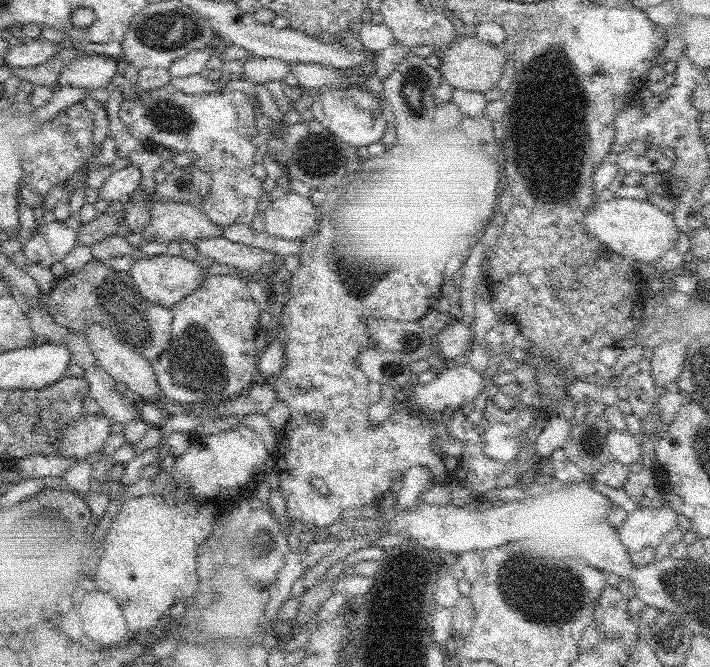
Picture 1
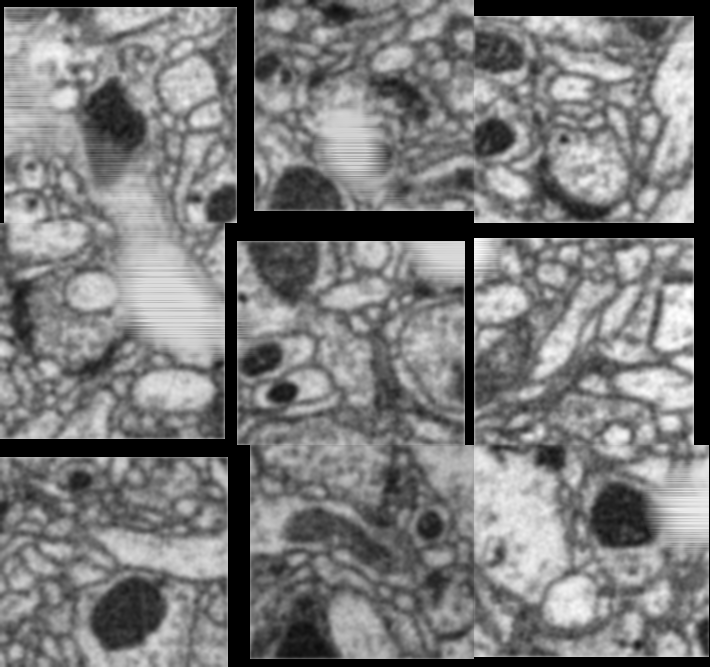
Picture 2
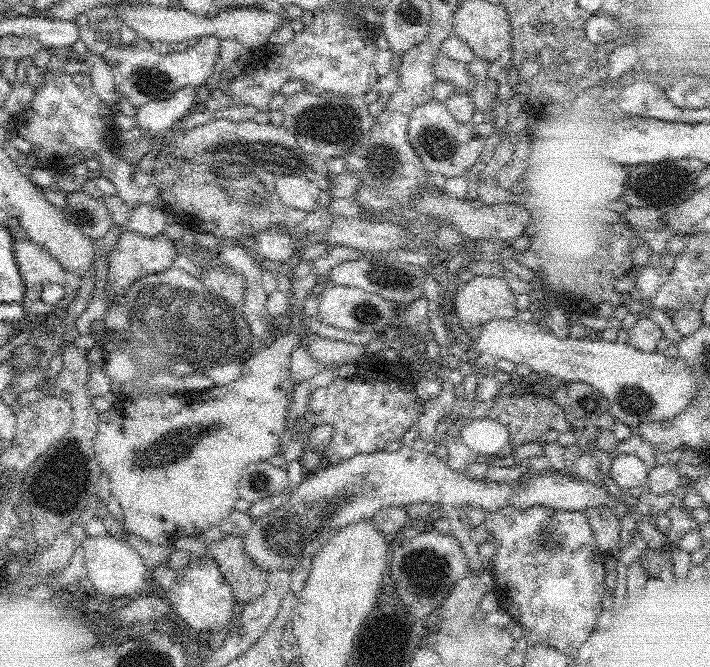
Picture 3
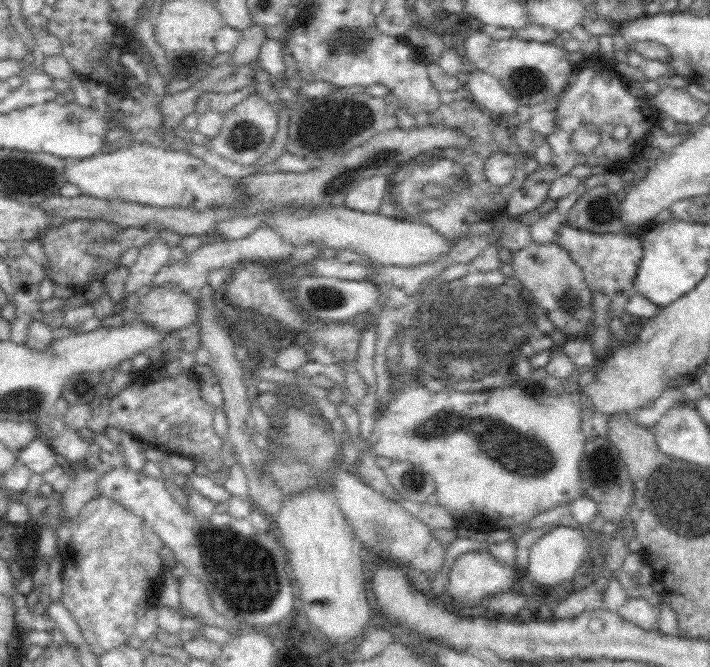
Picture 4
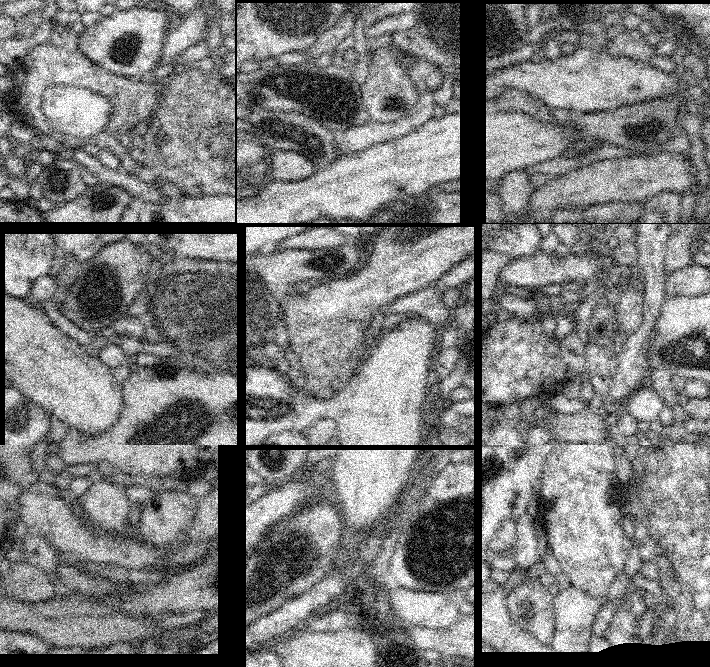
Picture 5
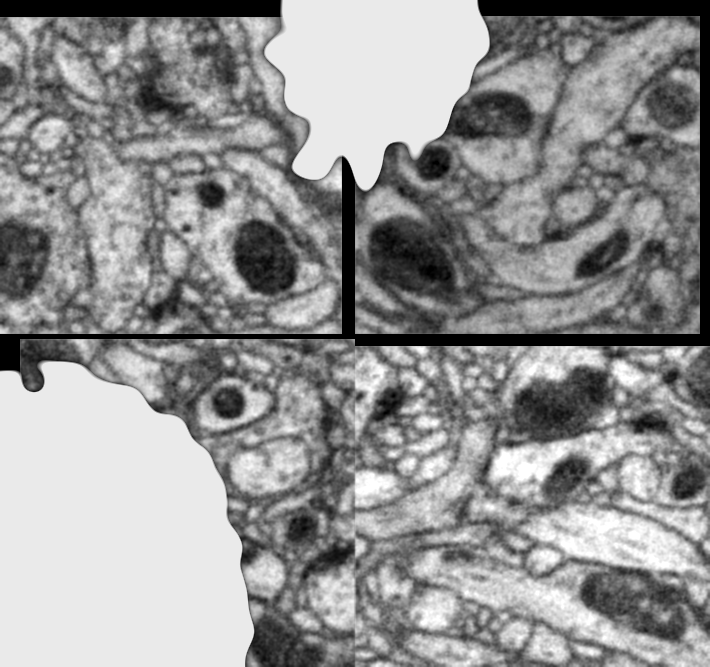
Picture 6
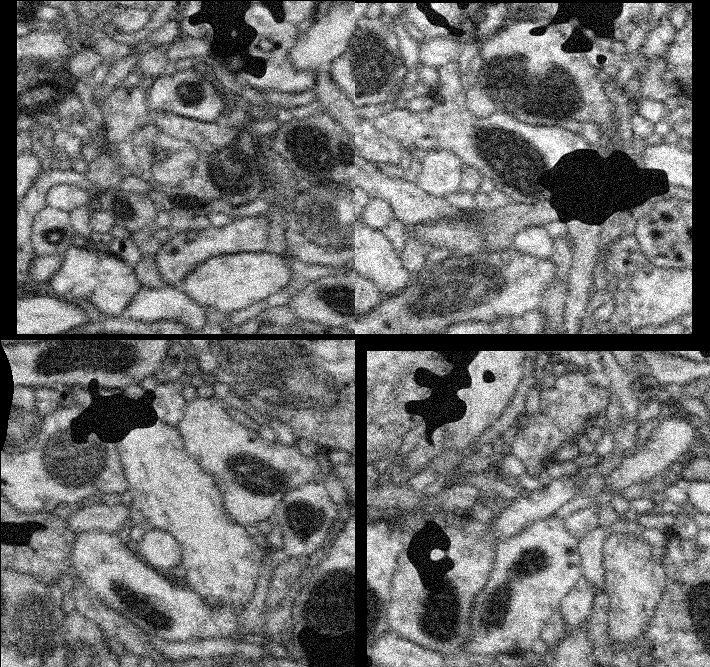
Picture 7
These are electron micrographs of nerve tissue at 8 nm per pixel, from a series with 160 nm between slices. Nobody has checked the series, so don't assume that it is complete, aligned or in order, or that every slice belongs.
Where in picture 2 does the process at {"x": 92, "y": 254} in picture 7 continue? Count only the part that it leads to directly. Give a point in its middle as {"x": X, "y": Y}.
{"x": 686, "y": 308}

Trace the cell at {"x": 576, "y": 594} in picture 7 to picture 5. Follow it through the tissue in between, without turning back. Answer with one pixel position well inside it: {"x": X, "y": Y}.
{"x": 525, "y": 550}

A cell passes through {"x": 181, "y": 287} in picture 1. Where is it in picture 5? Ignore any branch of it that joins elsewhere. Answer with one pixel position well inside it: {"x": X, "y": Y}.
{"x": 108, "y": 284}

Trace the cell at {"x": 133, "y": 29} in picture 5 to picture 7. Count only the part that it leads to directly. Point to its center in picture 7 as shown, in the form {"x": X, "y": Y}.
{"x": 185, "y": 94}

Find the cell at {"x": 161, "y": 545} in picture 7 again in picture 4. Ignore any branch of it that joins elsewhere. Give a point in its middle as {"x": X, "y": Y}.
{"x": 554, "y": 560}

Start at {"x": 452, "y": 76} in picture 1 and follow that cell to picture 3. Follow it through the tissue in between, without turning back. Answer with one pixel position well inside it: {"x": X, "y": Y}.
{"x": 484, "y": 27}

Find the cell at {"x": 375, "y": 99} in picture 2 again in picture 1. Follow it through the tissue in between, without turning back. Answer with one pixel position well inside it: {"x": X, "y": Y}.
{"x": 353, "y": 115}

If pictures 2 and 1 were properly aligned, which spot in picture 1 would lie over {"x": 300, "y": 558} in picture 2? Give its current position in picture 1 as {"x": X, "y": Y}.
{"x": 394, "y": 553}

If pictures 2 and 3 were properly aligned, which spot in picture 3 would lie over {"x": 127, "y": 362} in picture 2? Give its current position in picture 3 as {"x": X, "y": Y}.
{"x": 531, "y": 312}

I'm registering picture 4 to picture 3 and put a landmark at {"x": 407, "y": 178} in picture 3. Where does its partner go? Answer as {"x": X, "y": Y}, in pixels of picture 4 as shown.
{"x": 269, "y": 177}

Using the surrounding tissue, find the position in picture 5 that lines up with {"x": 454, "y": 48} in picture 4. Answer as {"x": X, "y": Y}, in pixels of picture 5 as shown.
{"x": 197, "y": 21}

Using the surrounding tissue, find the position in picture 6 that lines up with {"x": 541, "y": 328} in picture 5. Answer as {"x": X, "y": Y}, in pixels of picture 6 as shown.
{"x": 156, "y": 54}

